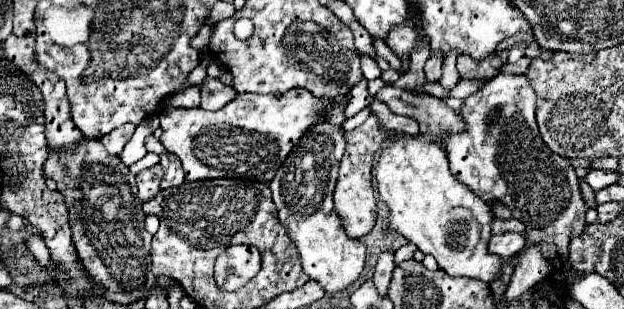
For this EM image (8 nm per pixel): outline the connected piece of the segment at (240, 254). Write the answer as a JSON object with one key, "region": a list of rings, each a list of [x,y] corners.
{"region":[[[234,245],[218,255],[214,281],[222,291],[236,291],[260,271],[260,253],[256,247]]]}

